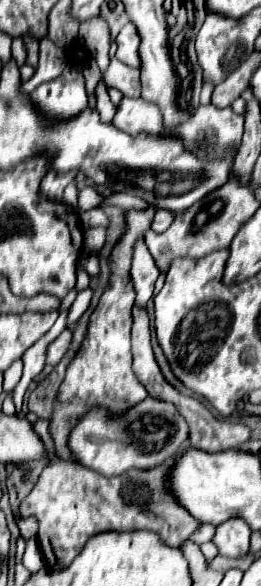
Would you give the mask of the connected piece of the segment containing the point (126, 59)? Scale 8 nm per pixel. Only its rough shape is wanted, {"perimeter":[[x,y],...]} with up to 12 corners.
{"perimeter":[[130,23],[116,37],[116,57],[138,67],[138,33]]}

